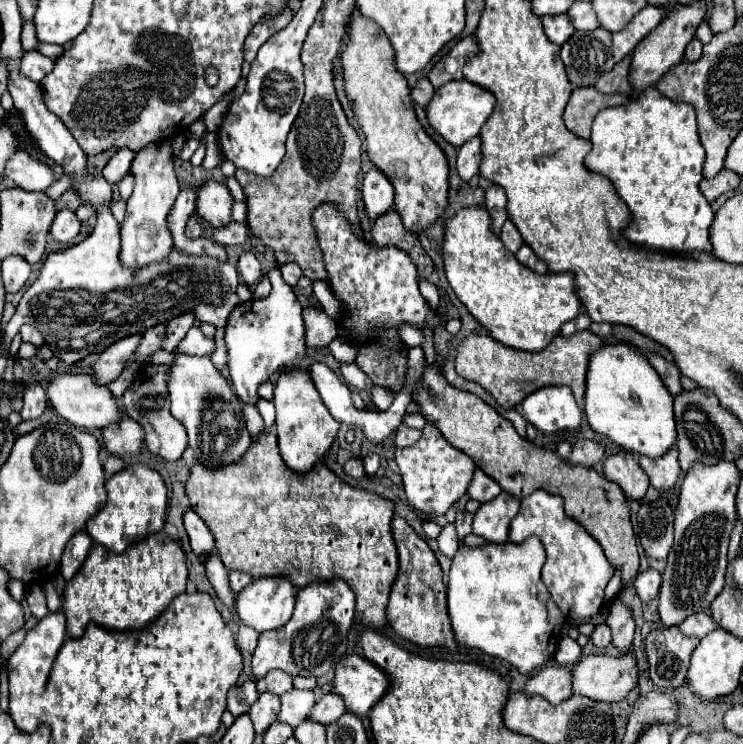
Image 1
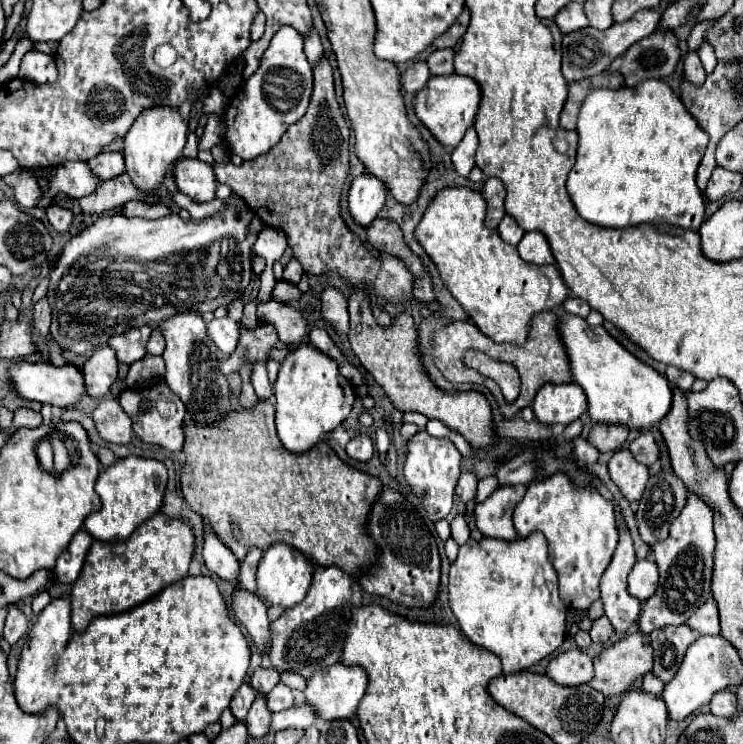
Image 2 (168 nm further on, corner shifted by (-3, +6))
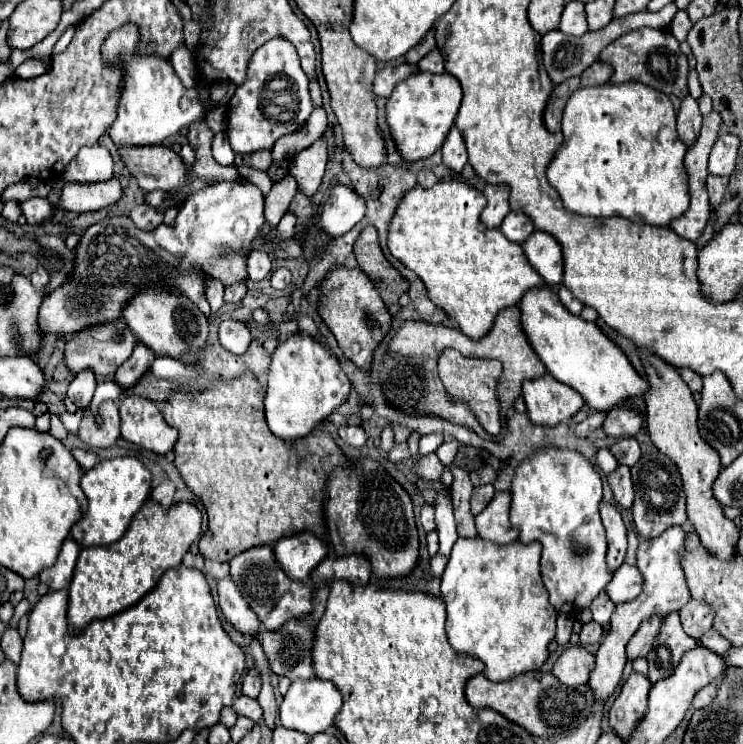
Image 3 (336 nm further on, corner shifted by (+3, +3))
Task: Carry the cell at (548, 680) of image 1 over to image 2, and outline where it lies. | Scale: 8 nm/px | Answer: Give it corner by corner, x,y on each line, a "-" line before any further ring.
579,648
561,652
547,664
547,676
561,686
581,686
593,674
593,658

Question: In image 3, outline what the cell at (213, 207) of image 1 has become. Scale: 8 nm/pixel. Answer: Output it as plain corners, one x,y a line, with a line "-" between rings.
119,147
119,155
143,191
181,191
191,185
185,163
169,147

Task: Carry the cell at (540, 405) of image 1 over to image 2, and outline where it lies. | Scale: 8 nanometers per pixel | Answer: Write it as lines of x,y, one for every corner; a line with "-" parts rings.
547,382
539,388
533,404
531,404
535,418
543,424
571,424
573,420
581,418
587,410
585,392
579,384
553,384

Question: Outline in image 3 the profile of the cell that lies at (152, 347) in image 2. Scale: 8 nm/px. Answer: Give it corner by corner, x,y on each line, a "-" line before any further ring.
143,343
137,345
131,353
131,357
115,371
113,375
113,381
119,385
119,387
133,387
141,377
143,373
151,367
155,355
149,347
145,347

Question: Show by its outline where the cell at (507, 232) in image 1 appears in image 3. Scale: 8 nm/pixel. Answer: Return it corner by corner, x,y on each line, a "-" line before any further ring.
511,211
511,213
503,219
503,223
501,223
499,229
501,229
501,233
503,233
505,237
509,237
509,241
523,243
523,241
535,231
535,225
533,225
533,221
531,221
527,215

